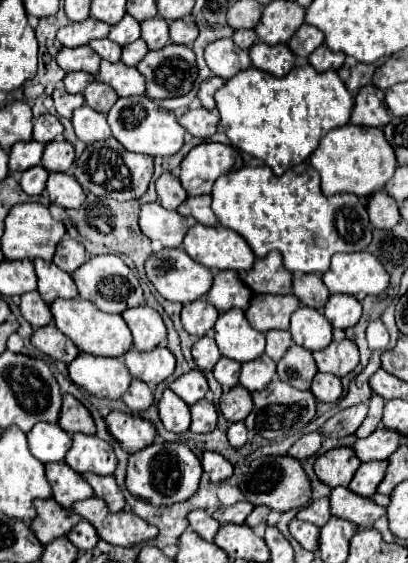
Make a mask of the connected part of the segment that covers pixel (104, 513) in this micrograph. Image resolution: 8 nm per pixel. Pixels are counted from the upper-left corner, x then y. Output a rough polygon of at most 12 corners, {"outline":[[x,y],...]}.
{"outline":[[99,497],[83,499],[73,511],[99,537],[133,547],[157,537],[159,529],[131,511],[111,513]]}

